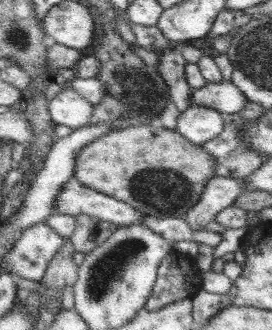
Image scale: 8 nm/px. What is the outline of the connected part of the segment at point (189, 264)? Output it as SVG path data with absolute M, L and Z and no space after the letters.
M172 249L161 261L155 285L144 307L159 311L164 306L191 298L201 290L201 272L190 254Z

